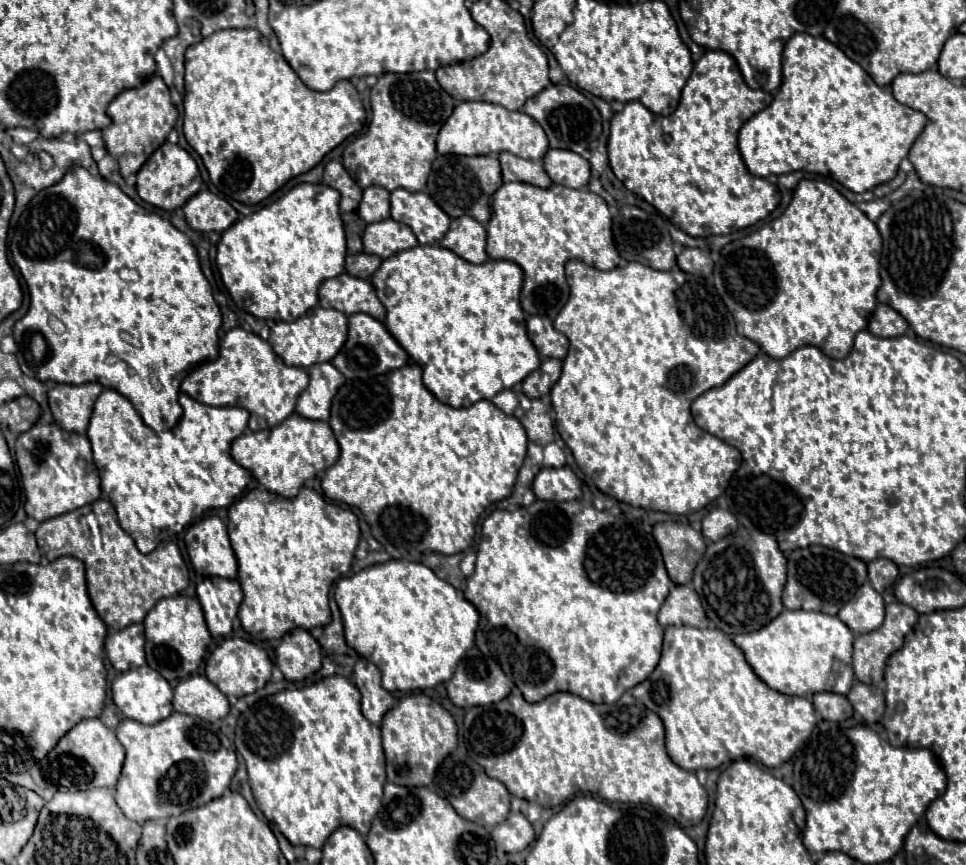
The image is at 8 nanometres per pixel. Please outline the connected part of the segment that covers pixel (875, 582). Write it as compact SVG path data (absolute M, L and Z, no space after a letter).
M875 559L875 561L867 563L867 567L869 567L869 583L879 593L883 593L885 587L893 585L897 575L899 575L897 565L889 559Z

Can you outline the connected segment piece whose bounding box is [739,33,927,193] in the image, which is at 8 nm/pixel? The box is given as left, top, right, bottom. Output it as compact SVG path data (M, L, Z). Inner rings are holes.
M795 33L783 51L783 83L773 103L745 121L739 129L739 151L755 177L807 171L839 181L855 193L863 193L897 175L899 163L907 157L925 123L927 117L923 113L901 105L891 89L879 87L869 73L865 73L859 63L851 61L837 45L825 37Z

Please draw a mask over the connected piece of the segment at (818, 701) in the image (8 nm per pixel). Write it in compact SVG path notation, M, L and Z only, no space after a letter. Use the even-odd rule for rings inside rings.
M817 693L813 697L815 711L825 719L825 721L845 721L853 715L853 707L847 701L845 695L837 693Z

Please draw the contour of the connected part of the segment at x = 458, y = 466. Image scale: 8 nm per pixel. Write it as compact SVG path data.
M409 363L401 369L395 369L395 371L389 371L385 375L377 375L377 377L371 377L367 381L347 381L335 401L333 401L333 407L331 407L331 429L339 441L339 447L341 447L341 455L337 459L337 463L333 467L329 467L325 471L325 477L323 477L323 491L325 491L325 497L329 497L331 501L337 501L337 503L345 503L349 507L357 507L359 511L363 511L363 517L365 521L369 523L371 527L371 533L373 537L381 543L381 545L393 545L397 549L415 549L415 551L437 551L437 553L443 553L443 555L455 555L455 553L461 553L465 551L467 547L471 547L473 543L473 537L475 537L475 523L479 519L479 515L491 505L491 503L497 503L497 501L503 501L511 495L511 489L517 481L517 473L523 465L523 459L525 459L525 453L527 453L527 433L523 429L523 425L513 417L513 415L507 415L503 413L501 409L497 409L491 401L477 401L473 403L471 407L467 409L455 409L451 405L445 405L441 403L425 385L423 385L423 369L417 365L417 363Z

